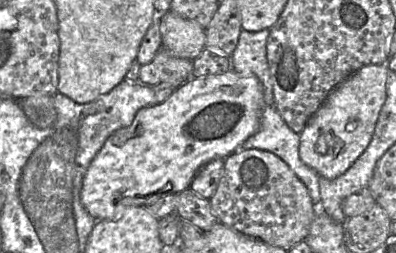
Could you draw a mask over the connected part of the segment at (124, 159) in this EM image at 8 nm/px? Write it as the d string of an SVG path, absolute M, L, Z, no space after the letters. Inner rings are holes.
M231 69L221 75L208 76L201 79L191 78L188 82L177 88L163 103L140 109L130 126L117 130L107 138L84 175L80 192L80 200L83 207L96 220L112 220L116 219L127 207L148 205L163 196L180 194L184 190L189 189L192 179L205 164L217 158L225 159L237 152L241 145L258 131L260 116L264 107L262 88L259 81L254 77L242 77Z

